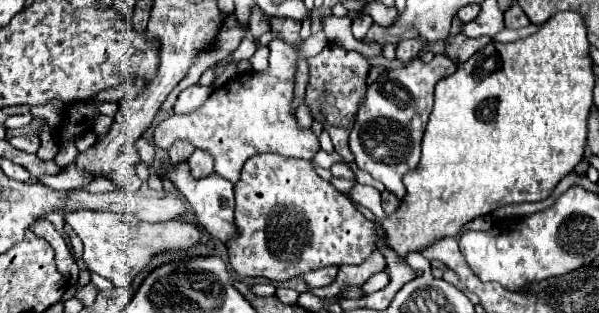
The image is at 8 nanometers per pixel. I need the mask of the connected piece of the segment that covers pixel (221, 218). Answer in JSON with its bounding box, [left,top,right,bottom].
[169,161,235,243]

